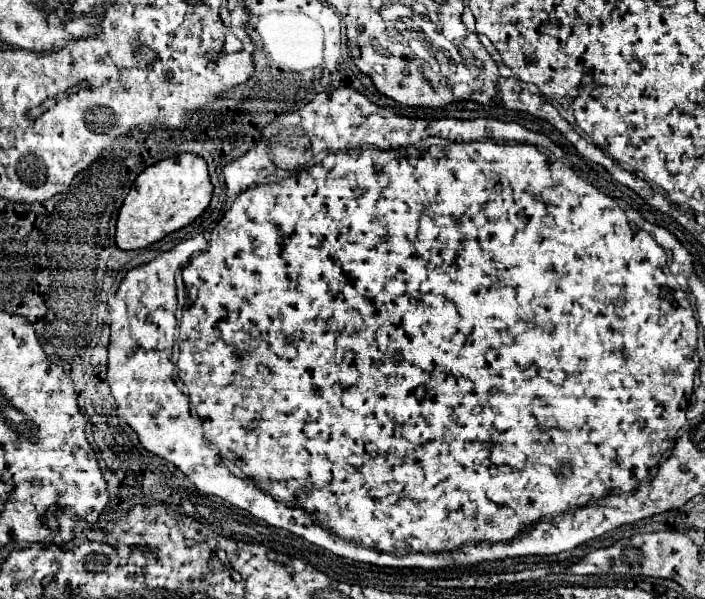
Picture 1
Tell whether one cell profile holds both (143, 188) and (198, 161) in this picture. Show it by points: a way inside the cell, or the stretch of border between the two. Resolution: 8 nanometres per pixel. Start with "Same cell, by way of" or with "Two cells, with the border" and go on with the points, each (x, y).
Same cell, by way of (149, 180), (187, 178)

